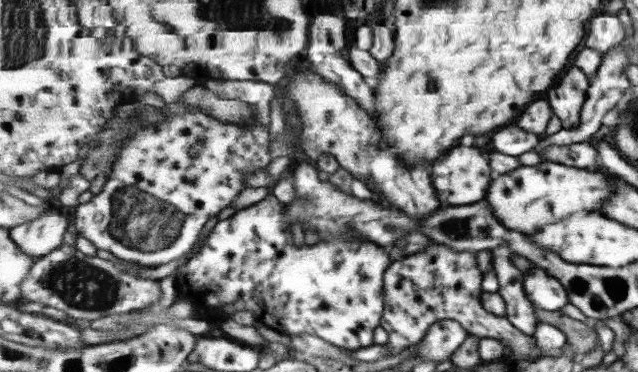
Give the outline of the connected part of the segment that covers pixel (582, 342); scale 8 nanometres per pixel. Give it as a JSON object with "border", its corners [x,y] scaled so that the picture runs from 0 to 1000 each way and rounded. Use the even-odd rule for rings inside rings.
{"border":[[[837,817],[840,847],[850,868],[862,868],[878,884],[889,903],[893,930],[903,938],[906,954],[920,952],[939,922],[937,895],[914,863],[900,858],[878,833],[873,839],[846,828]]]}

